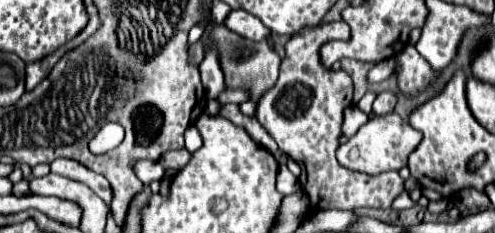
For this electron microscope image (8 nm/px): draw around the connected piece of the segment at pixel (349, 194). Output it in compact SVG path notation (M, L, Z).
M334 21L318 27L306 27L300 31L300 35L294 35L286 43L286 57L280 67L278 83L262 95L256 107L256 117L262 123L262 127L274 137L278 147L288 153L306 173L306 183L302 183L304 193L310 199L310 211L322 211L322 209L360 209L360 207L374 207L374 209L390 209L392 201L404 191L404 179L398 175L398 171L384 171L380 175L368 175L360 171L352 171L336 161L336 149L340 147L342 137L342 119L344 109L352 105L352 77L346 71L332 71L322 67L318 59L318 47L322 43L328 43L330 39L345 39L351 37L350 27L344 21Z

